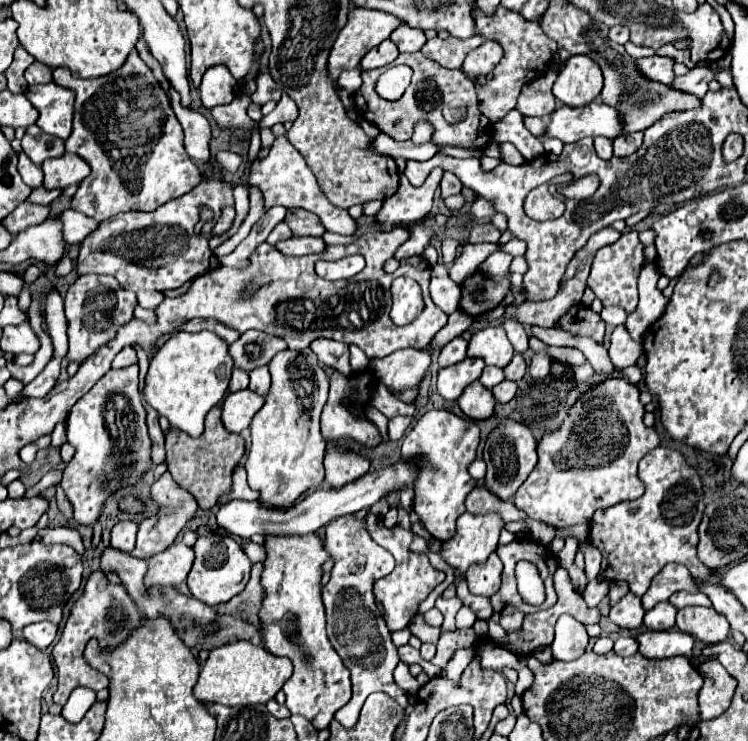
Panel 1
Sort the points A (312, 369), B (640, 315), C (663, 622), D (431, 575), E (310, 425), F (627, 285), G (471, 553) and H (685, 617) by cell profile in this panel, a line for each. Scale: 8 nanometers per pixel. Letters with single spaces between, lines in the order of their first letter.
A E
B
C
D
F
G
H

